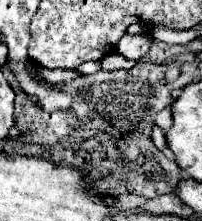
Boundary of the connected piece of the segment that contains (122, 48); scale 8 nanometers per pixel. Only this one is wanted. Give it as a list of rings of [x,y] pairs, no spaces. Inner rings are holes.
[[[124,34],[116,50],[130,60],[140,60],[142,56],[148,54],[152,44],[154,44],[154,38],[148,34]]]

